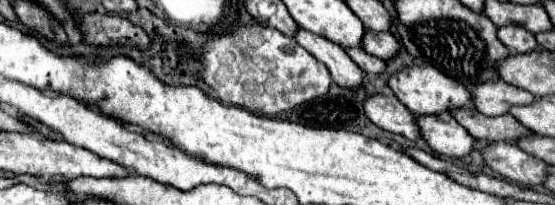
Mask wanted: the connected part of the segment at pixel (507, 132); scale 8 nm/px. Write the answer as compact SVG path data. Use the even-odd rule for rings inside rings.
M462 107L450 113L464 129L468 129L468 133L474 139L516 143L520 137L530 135L530 131L522 123L518 123L510 113L498 115L498 117L486 117L478 113L474 107Z

